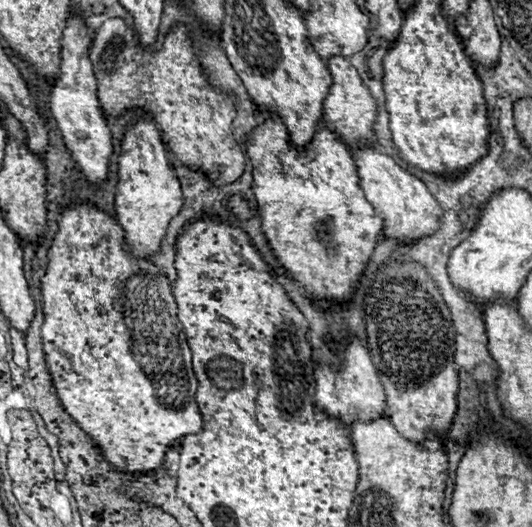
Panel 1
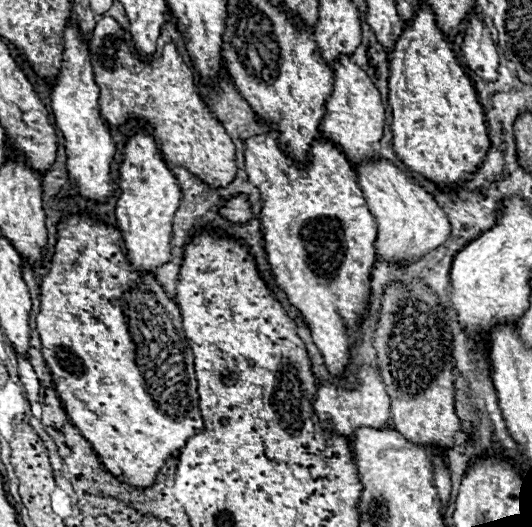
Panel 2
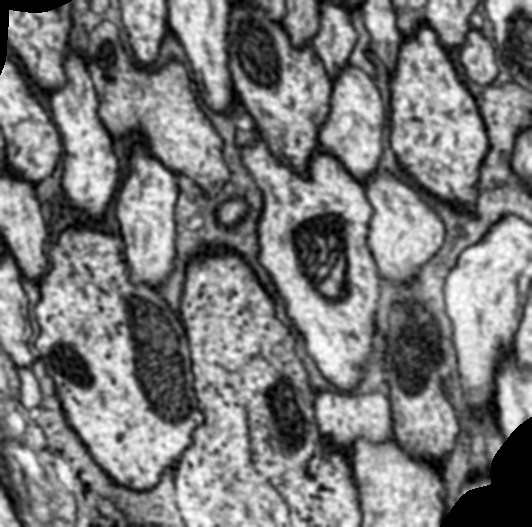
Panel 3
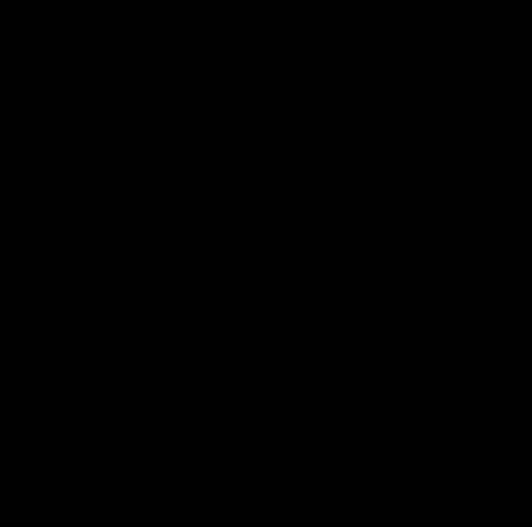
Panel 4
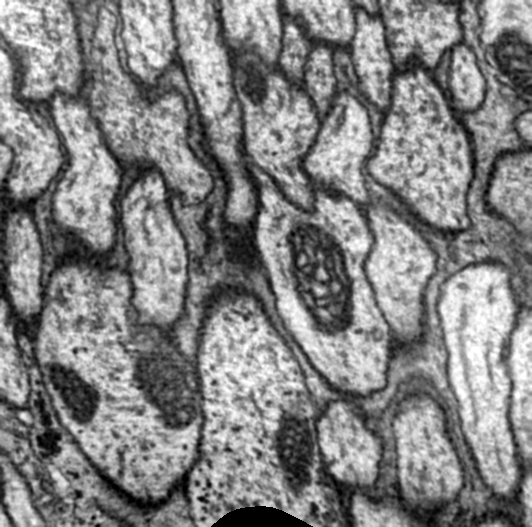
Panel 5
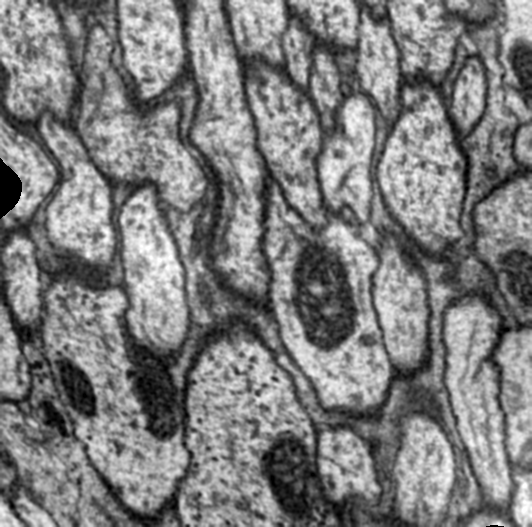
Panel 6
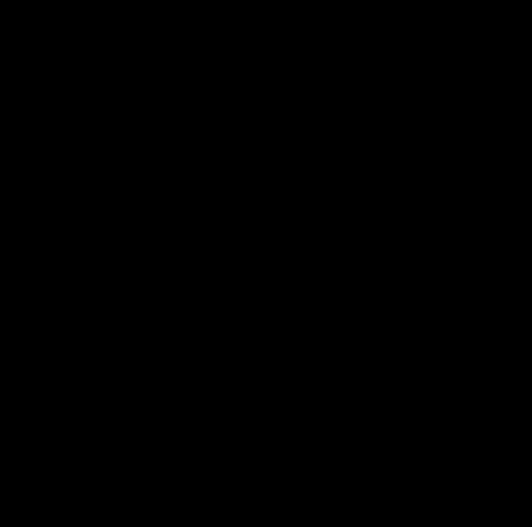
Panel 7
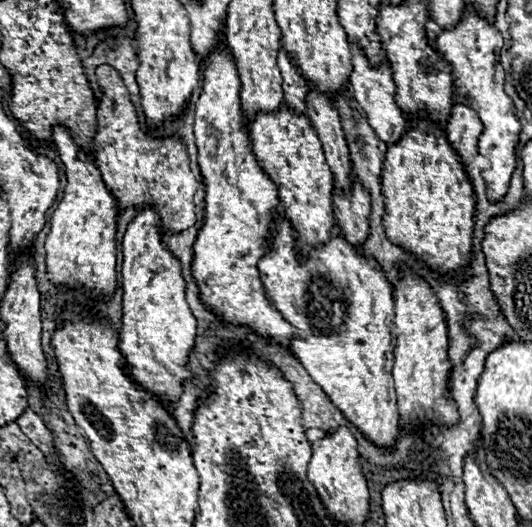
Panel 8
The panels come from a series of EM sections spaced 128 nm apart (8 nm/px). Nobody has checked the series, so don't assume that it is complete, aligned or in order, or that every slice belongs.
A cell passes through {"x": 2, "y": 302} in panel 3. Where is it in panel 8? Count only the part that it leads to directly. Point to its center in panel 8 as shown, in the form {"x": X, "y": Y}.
{"x": 0, "y": 387}

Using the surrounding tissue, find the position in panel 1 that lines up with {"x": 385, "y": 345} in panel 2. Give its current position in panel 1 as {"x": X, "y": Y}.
{"x": 383, "y": 342}

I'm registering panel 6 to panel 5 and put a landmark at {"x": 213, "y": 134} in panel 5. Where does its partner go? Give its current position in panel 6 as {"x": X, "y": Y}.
{"x": 219, "y": 128}

